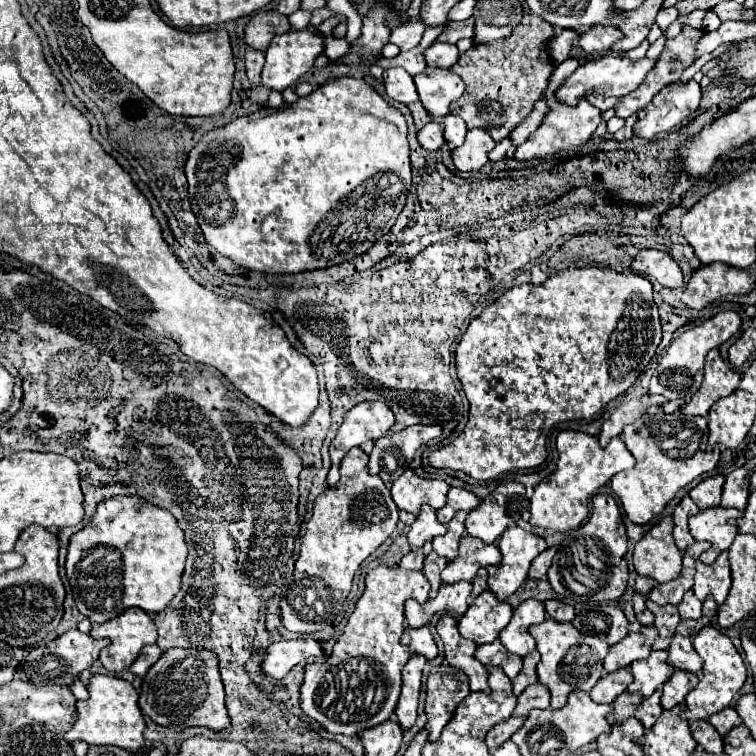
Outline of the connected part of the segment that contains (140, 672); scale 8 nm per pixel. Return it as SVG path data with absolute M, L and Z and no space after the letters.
M146 645L146 647L140 651L138 659L132 663L130 671L132 671L134 675L138 675L138 677L144 677L146 671L160 659L160 655L162 655L162 649L158 649L158 645Z

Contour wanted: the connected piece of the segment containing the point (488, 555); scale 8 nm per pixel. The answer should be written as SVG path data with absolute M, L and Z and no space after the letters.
M464 535L460 541L460 553L454 561L446 565L442 571L444 583L456 583L456 581L472 581L476 571L480 567L498 565L502 559L500 549L496 545L486 545L484 541L478 541L476 537Z

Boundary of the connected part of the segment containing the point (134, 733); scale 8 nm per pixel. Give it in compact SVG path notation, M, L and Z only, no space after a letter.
M92 675L88 685L90 697L76 703L78 719L66 733L68 741L86 741L88 745L116 745L130 751L144 747L144 715L138 707L138 691L132 683L114 675Z

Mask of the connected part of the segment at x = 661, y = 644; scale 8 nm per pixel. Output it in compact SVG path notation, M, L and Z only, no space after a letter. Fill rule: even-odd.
M646 599L646 607L654 613L656 621L654 621L654 627L658 629L660 637L656 639L656 643L652 645L654 651L660 651L660 649L668 649L670 645L670 639L676 631L676 625L680 623L680 615L678 615L678 609L674 605L656 605L652 603L650 599Z

